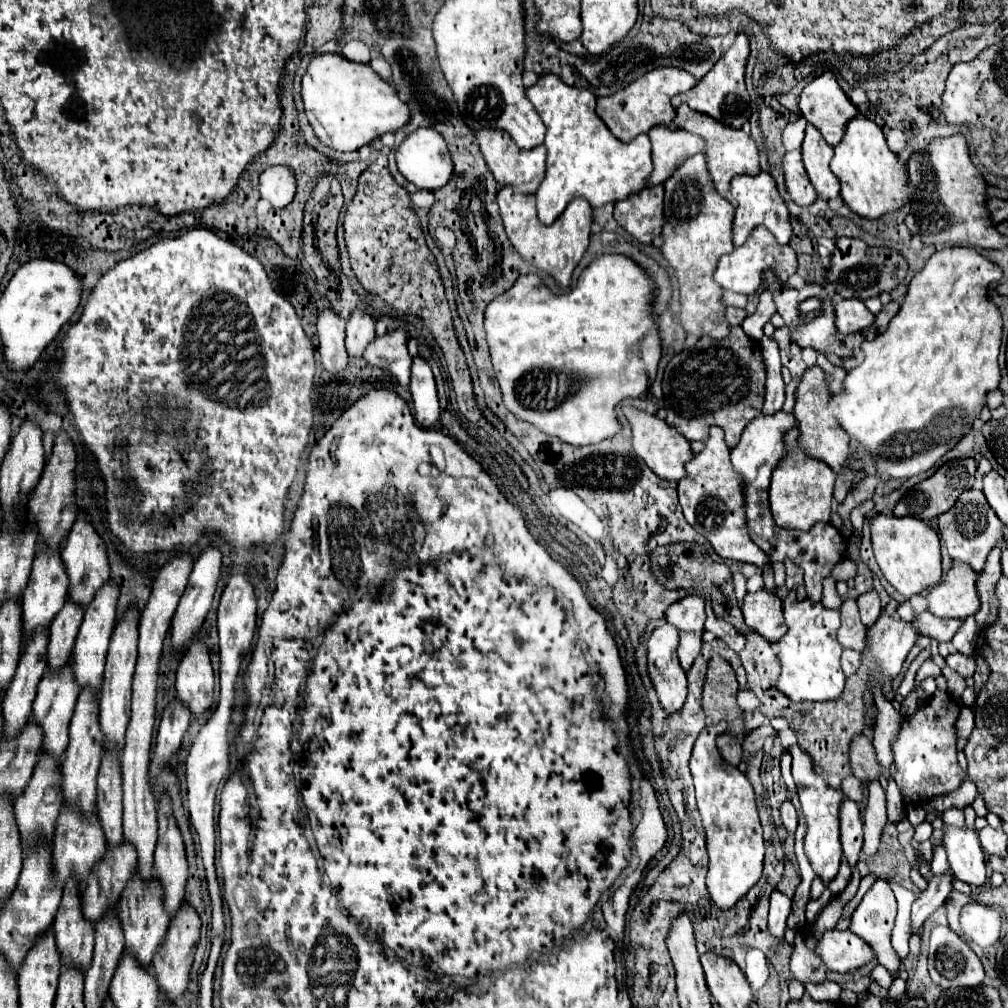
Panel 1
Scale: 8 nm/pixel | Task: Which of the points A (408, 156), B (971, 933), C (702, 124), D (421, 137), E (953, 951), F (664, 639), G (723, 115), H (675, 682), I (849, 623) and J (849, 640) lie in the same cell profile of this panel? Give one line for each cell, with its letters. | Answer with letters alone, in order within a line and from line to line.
A D
B
C
E
F H
G
I J

